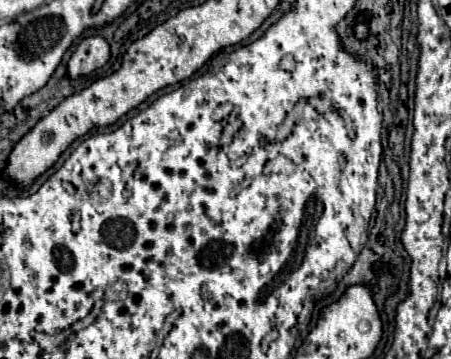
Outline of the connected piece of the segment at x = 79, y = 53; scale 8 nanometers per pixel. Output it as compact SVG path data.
M86 37L80 41L68 61L68 77L78 79L100 69L110 59L110 47L102 37Z

